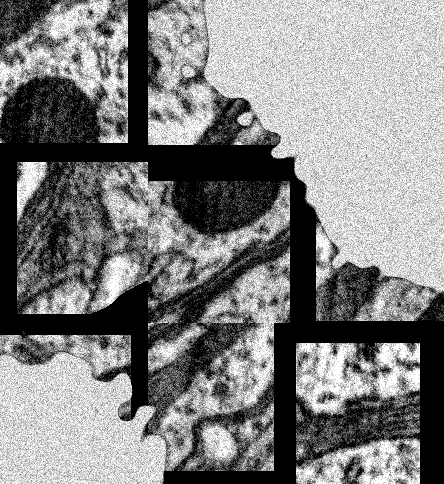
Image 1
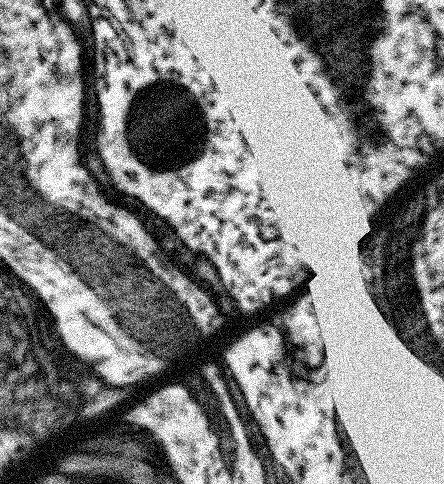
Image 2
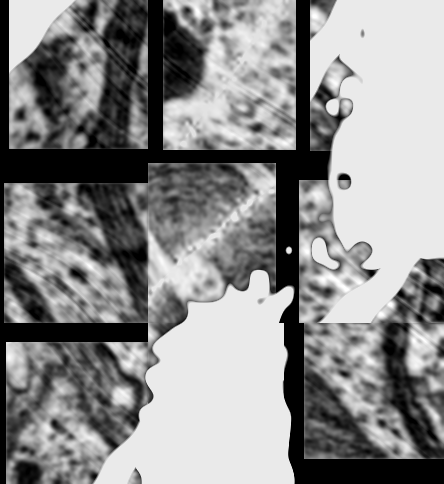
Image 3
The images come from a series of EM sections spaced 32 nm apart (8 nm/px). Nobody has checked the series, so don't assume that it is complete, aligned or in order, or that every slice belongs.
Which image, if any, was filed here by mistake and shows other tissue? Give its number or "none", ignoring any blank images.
none

